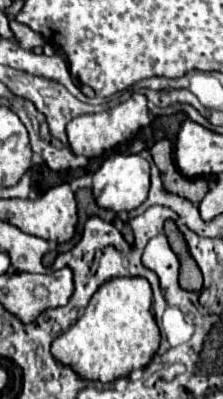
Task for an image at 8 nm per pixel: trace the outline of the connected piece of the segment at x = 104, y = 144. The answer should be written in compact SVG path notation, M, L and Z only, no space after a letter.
M134 93L128 101L116 105L108 111L74 117L68 123L66 133L68 133L68 141L70 141L70 147L72 147L74 155L84 155L88 159L94 159L94 157L100 157L100 155L108 153L116 145L132 139L142 127L148 127L148 125L150 125L150 115L148 115L148 107L146 107L146 97Z

